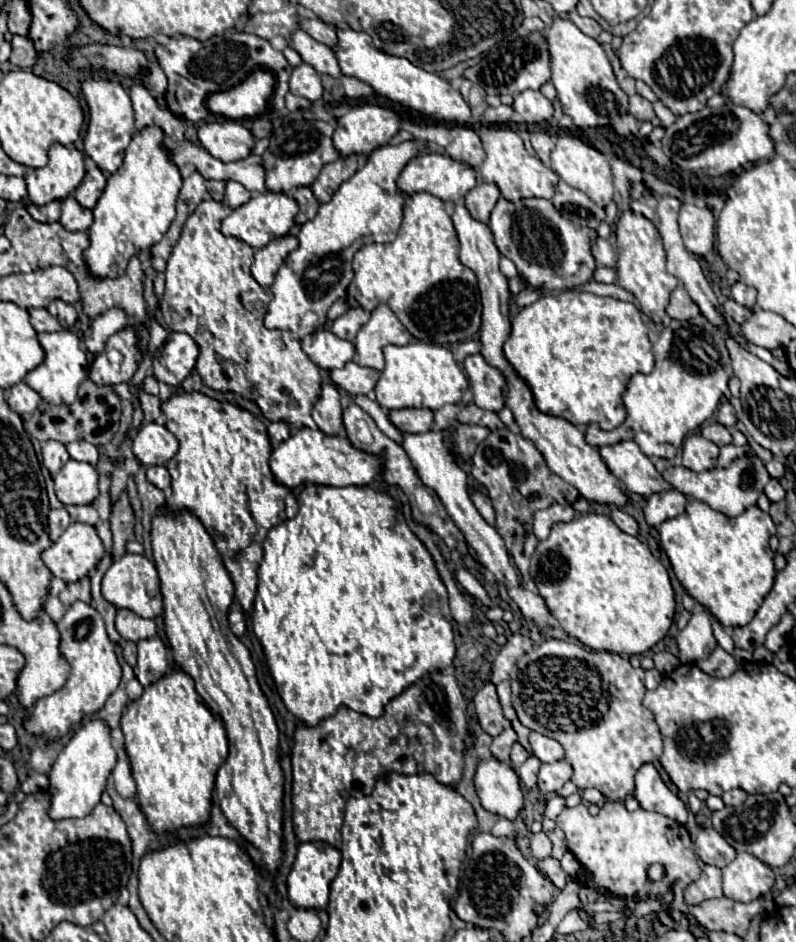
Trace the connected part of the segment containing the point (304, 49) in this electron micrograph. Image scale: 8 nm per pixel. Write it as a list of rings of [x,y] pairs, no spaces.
[[[304,30],[292,32],[290,46],[302,56],[304,62],[310,62],[310,66],[314,66],[320,74],[330,74],[334,78],[342,78],[342,74],[338,74],[338,62],[334,58],[334,52],[326,44],[316,42]]]

